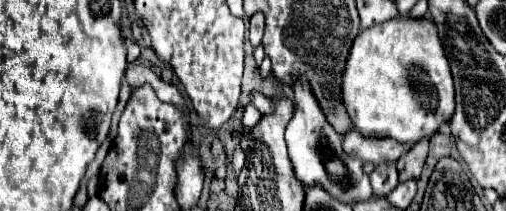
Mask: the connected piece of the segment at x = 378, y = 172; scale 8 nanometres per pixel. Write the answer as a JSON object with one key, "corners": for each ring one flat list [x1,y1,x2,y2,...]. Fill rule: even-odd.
{"corners":[[385,163,385,165,377,165,373,169,373,173,369,175,371,185,373,185,373,193,375,195,387,195,389,189,393,189,399,181,397,181,397,163]]}

